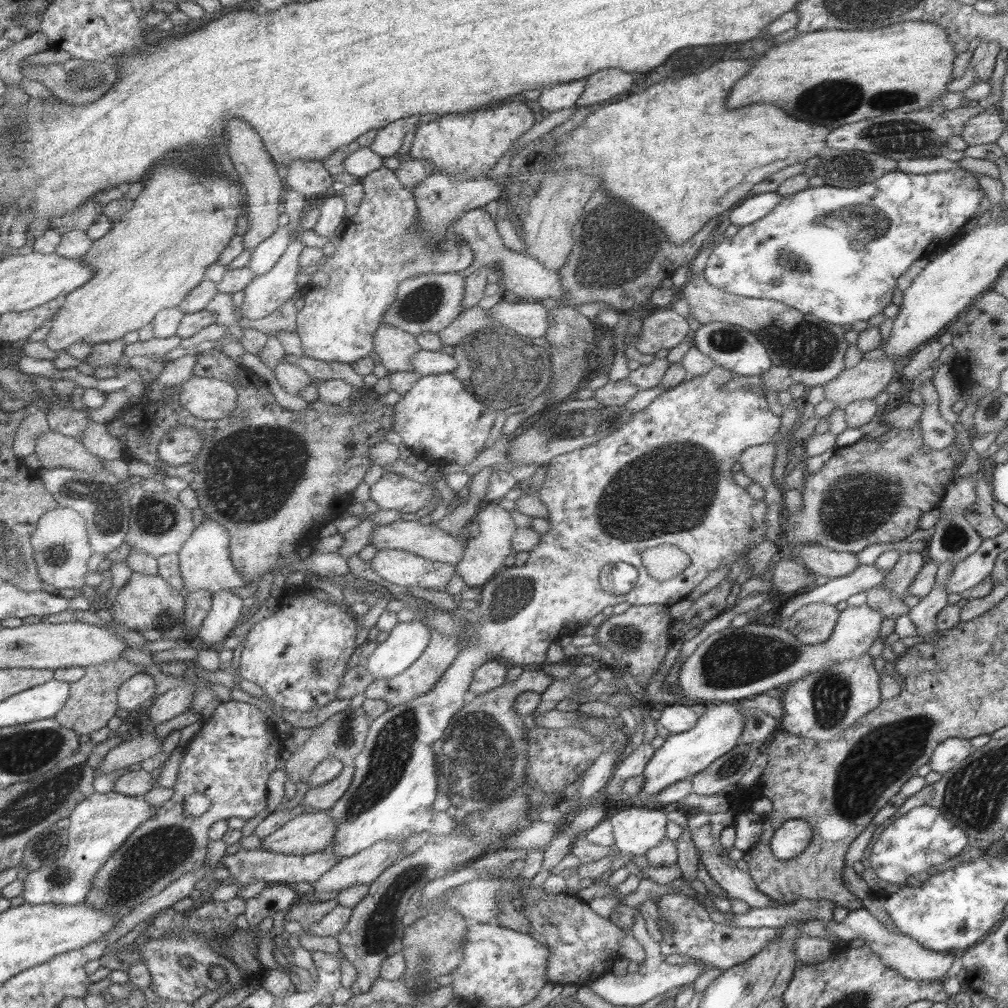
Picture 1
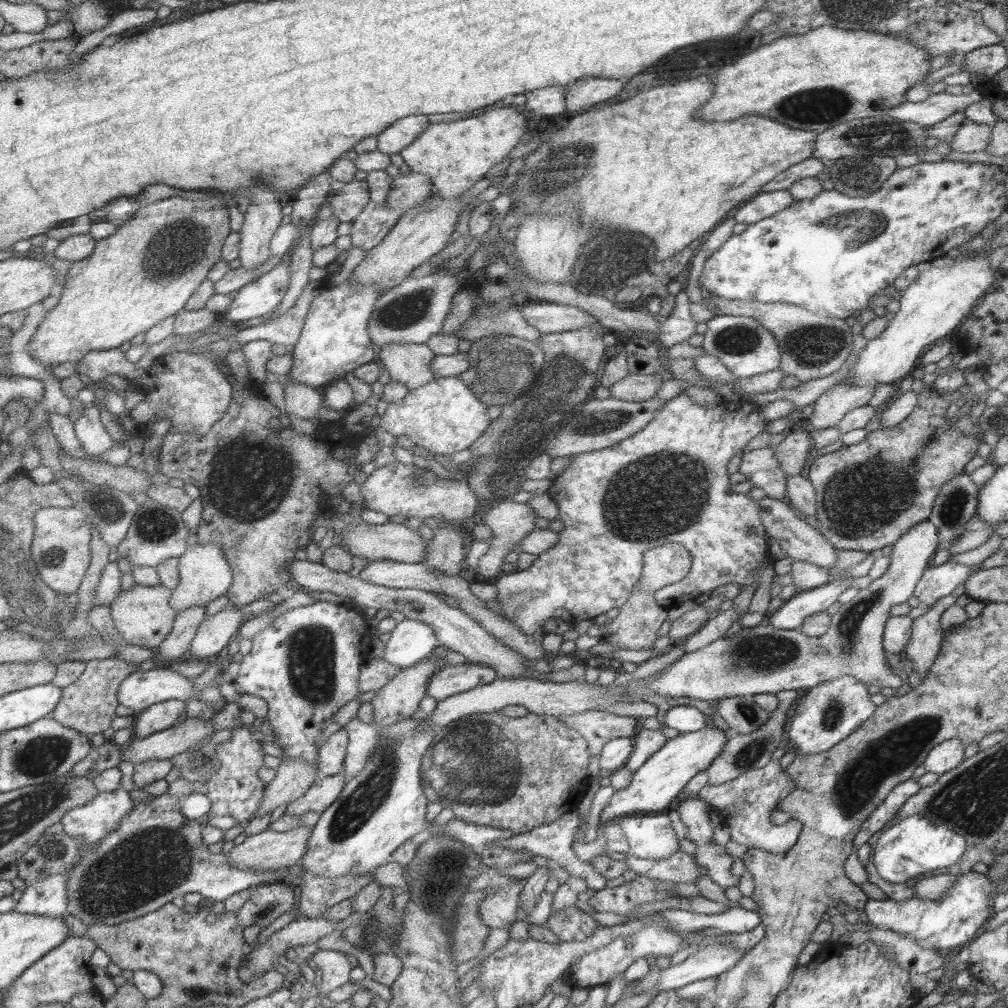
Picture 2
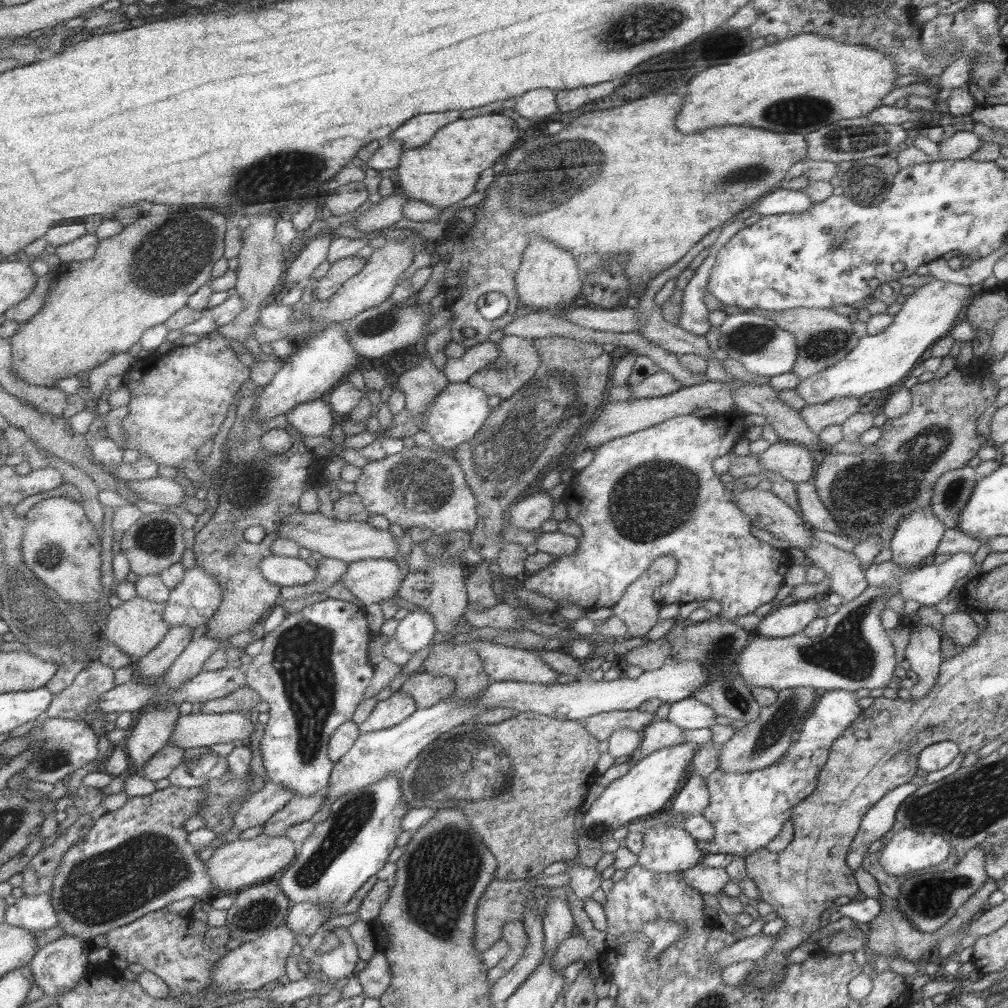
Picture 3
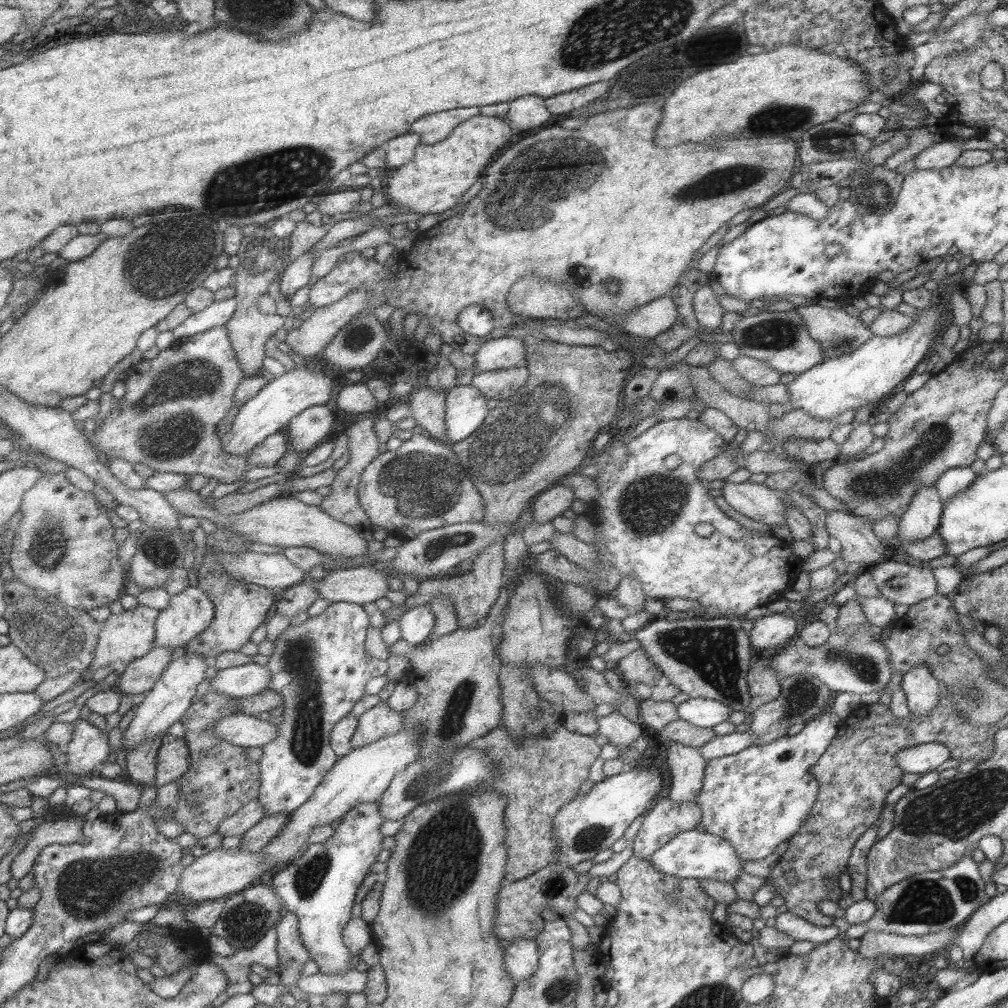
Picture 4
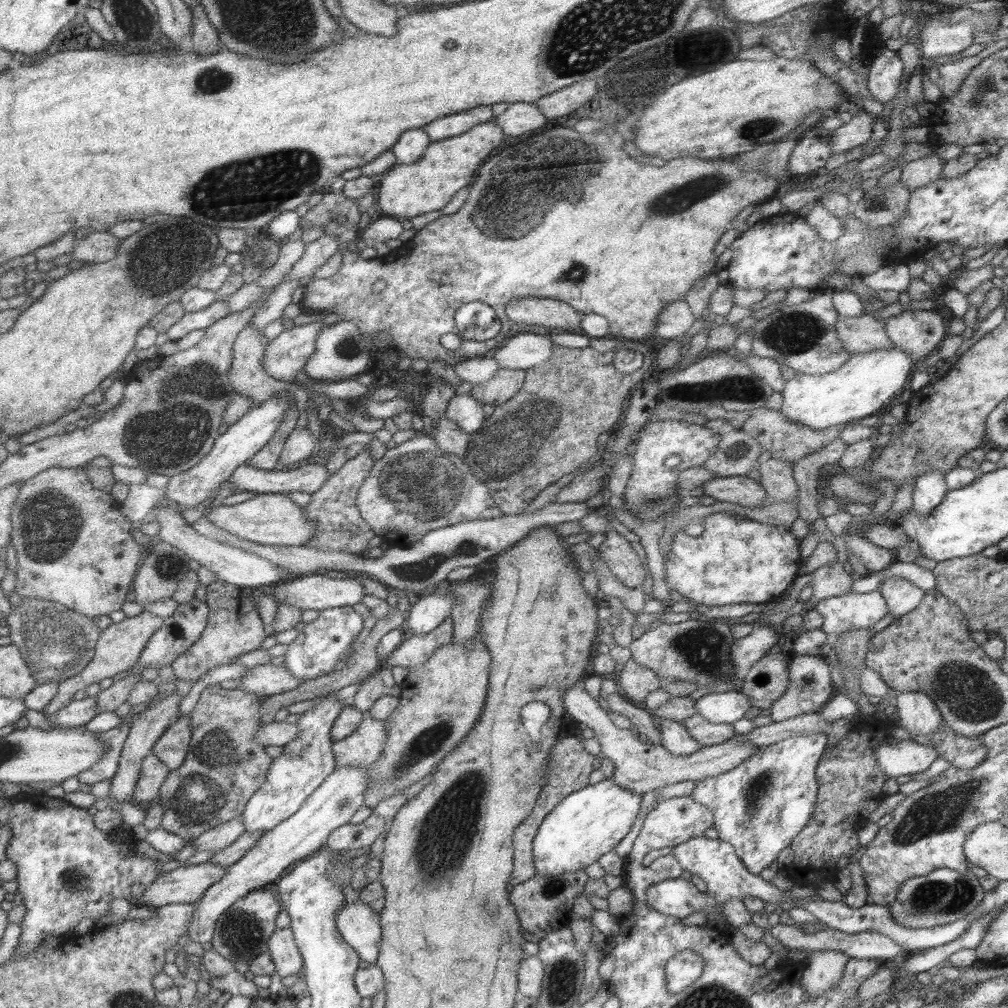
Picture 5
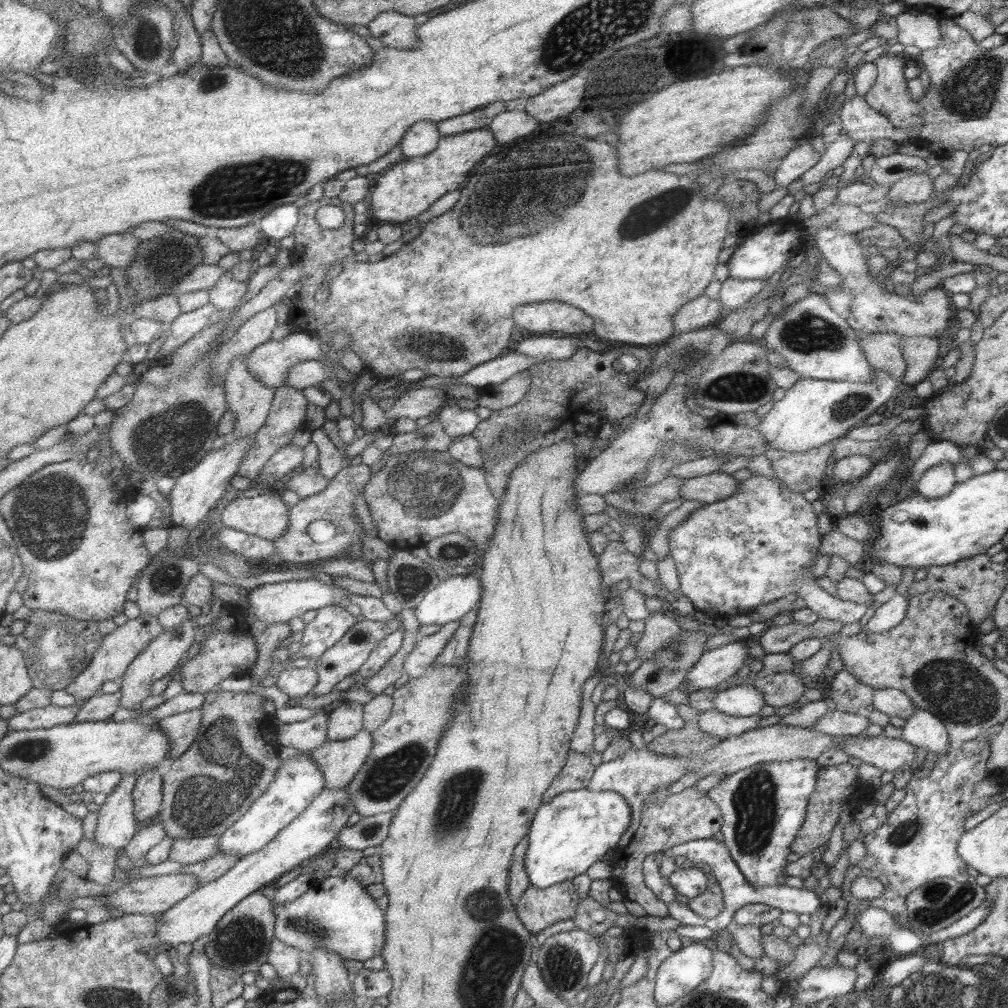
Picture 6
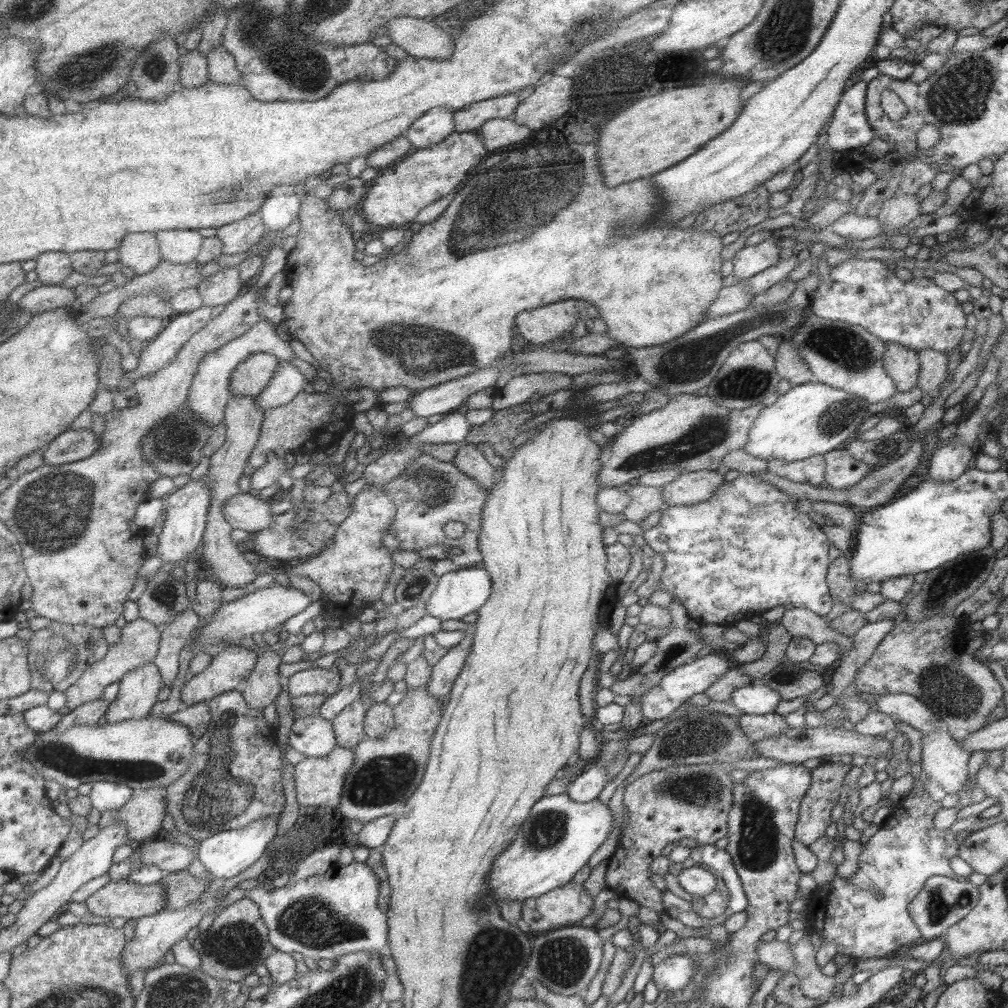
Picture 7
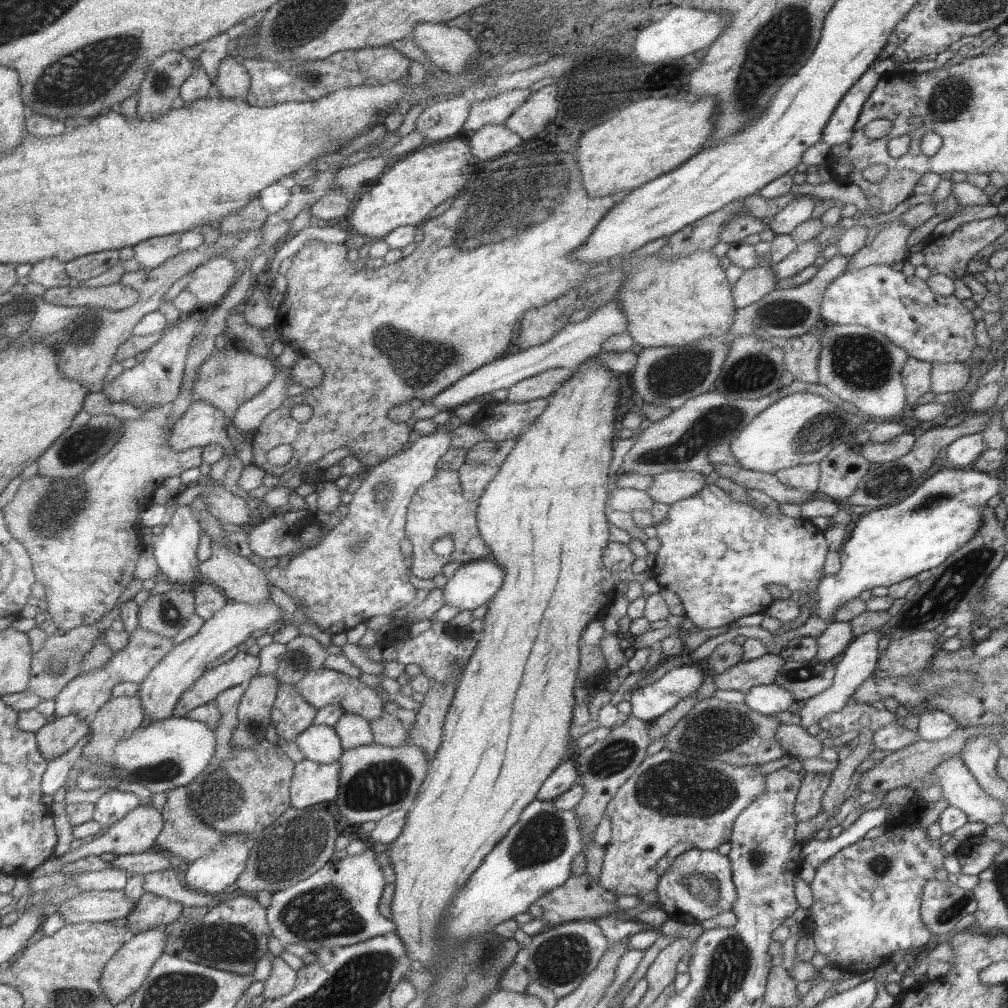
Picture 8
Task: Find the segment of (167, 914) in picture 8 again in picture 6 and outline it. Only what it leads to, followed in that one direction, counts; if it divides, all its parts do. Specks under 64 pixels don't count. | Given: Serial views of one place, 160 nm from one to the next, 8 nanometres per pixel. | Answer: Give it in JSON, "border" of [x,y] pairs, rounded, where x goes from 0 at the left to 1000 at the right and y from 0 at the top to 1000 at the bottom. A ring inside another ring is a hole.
{"border":[[[214,846],[203,853],[192,855],[191,857],[180,858],[178,865],[190,867],[194,873],[194,879],[203,879],[206,875],[217,871],[225,865],[235,854],[234,847]]]}

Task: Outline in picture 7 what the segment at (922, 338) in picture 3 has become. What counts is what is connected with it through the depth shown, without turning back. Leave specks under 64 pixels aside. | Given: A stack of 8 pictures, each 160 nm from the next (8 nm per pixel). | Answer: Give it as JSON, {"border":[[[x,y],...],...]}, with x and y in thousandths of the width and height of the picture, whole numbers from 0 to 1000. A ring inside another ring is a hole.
{"border":[[[814,380],[786,382],[782,388],[773,392],[768,400],[758,403],[753,408],[743,424],[741,438],[736,445],[745,453],[759,457],[788,458],[808,451],[818,451],[823,446],[836,443],[850,432],[852,421],[864,412],[860,403],[862,401],[855,395],[848,395],[837,387],[830,387]]]}

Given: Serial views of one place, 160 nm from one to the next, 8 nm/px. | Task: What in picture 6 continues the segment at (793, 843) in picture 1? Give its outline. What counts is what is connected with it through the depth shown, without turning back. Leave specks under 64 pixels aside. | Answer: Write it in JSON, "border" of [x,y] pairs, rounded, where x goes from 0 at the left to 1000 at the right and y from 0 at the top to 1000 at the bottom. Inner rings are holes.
{"border":[[[790,752],[775,756],[755,756],[731,766],[720,769],[712,779],[700,787],[716,806],[717,837],[722,841],[724,850],[736,865],[740,874],[749,881],[769,879],[779,875],[776,863],[782,856],[779,854],[783,847],[784,837],[791,824],[797,817],[803,789],[807,786],[810,777],[810,766],[813,764],[810,754]]]}

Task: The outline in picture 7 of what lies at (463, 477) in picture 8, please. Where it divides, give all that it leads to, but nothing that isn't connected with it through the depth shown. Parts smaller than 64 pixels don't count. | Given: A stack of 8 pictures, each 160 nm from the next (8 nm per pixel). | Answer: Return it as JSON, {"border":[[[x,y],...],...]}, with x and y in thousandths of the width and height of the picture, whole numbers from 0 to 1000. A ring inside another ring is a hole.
{"border":[[[456,439],[451,453],[449,453],[448,460],[459,469],[469,475],[475,483],[479,483],[481,487],[485,487],[487,482],[491,480],[489,474],[490,464],[479,453],[479,450],[471,445],[472,440]]]}

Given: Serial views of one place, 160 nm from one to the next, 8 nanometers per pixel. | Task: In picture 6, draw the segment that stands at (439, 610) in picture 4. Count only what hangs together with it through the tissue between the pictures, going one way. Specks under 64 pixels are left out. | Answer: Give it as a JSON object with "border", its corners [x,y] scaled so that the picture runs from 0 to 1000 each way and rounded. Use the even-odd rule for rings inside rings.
{"border":[[[449,615],[438,620],[438,623],[416,634],[410,645],[407,645],[400,656],[400,663],[405,673],[416,673],[420,671],[422,664],[431,657],[432,652],[439,645],[442,637],[449,631],[456,615]]]}

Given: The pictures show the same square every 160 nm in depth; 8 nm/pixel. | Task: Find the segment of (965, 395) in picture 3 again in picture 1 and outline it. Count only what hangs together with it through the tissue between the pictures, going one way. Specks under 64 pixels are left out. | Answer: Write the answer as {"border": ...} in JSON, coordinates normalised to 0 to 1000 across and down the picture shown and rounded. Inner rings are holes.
{"border":[[[912,422],[901,426],[883,424],[866,437],[853,435],[846,440],[829,444],[813,468],[799,473],[795,485],[797,504],[789,511],[778,509],[773,534],[776,548],[784,552],[791,540],[813,540],[820,546],[848,550],[864,540],[898,536],[910,525],[912,513],[931,502],[954,456],[955,447],[946,438],[934,446],[924,446],[917,440]]]}

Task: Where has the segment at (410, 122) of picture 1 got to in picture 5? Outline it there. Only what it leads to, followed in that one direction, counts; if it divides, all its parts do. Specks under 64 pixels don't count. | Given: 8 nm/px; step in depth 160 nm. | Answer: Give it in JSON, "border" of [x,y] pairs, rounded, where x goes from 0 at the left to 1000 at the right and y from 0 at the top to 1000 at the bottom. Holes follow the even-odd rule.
{"border":[[[487,104],[472,105],[466,109],[439,115],[426,121],[419,129],[425,133],[428,140],[435,140],[443,136],[455,135],[467,126],[488,118]]]}

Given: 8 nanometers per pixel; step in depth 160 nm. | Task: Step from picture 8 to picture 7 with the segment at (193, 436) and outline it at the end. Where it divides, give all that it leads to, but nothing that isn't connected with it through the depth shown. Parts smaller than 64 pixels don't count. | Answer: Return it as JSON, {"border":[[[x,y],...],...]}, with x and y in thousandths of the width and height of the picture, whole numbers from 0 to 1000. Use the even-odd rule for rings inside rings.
{"border":[[[263,315],[249,323],[243,331],[228,337],[225,341],[214,345],[211,349],[205,350],[198,357],[196,366],[190,373],[187,387],[188,391],[184,399],[184,402],[187,403],[187,406],[194,415],[209,423],[209,426],[222,419],[222,405],[228,395],[226,379],[229,368],[244,353],[255,349],[264,349],[277,358],[285,358],[292,353],[287,345],[287,340],[275,334],[271,324]]]}

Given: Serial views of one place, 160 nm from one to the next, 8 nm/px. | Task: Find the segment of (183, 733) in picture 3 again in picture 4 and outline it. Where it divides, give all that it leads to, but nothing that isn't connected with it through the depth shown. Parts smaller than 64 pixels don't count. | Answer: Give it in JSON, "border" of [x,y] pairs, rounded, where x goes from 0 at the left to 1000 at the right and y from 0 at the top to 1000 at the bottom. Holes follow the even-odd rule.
{"border":[[[230,708],[218,712],[212,718],[211,726],[217,734],[243,742],[258,741],[273,734],[275,719],[244,708]]]}

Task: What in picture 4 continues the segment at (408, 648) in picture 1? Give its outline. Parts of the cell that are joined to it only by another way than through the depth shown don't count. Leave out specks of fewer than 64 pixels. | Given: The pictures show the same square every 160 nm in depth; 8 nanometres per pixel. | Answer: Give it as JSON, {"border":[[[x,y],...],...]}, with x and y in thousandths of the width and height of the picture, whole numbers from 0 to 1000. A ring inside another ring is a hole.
{"border":[[[417,600],[404,605],[394,615],[397,621],[398,634],[409,640],[416,640],[431,623],[431,615],[432,611],[426,605],[426,601]]]}

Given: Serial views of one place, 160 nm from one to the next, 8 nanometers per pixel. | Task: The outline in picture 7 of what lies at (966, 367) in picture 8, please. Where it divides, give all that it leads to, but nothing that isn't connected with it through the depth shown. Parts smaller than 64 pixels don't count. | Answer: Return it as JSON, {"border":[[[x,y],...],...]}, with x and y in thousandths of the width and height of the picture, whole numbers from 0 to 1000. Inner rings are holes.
{"border":[[[924,346],[909,348],[913,362],[911,367],[910,385],[922,393],[930,394],[934,381],[941,377],[939,367],[939,351]]]}

